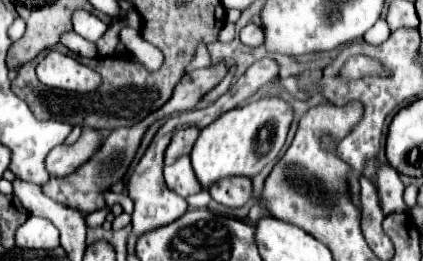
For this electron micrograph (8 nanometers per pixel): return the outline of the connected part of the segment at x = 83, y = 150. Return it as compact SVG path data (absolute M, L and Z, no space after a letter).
M86 128L82 132L82 136L78 138L78 142L74 142L72 146L56 146L48 158L46 158L46 168L52 176L68 176L72 174L78 166L82 166L98 148L100 144L100 132L98 130L90 130Z

